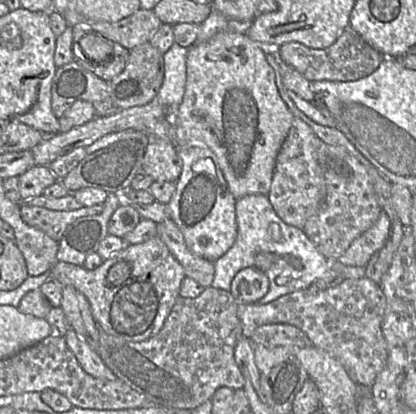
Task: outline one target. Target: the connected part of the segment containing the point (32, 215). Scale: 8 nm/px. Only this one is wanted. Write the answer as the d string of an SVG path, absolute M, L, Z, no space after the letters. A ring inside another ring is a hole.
M104 204L82 206L73 211L55 211L39 206L19 205L21 216L28 225L42 230L58 243L70 224L82 217L99 215L104 209Z

